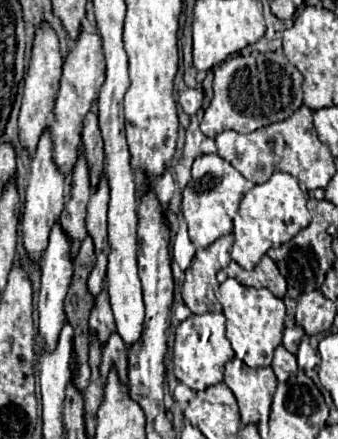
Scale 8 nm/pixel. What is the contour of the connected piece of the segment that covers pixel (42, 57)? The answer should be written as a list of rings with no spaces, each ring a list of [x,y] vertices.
[[[42,24],[36,32],[32,60],[26,72],[26,80],[24,80],[22,108],[20,108],[20,142],[26,148],[26,152],[34,152],[34,144],[38,144],[38,136],[42,136],[42,128],[48,128],[50,124],[54,100],[58,94],[60,74],[62,74],[62,56],[58,48],[58,38],[46,24]]]

